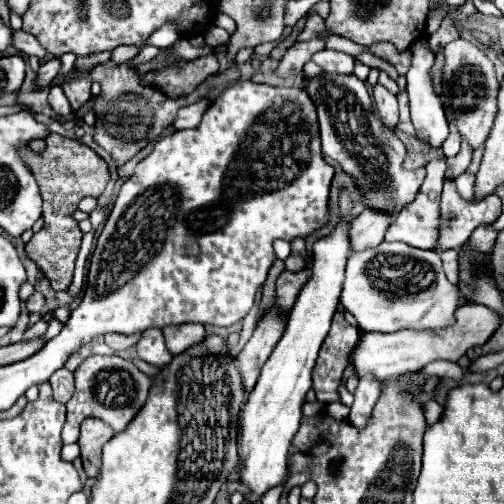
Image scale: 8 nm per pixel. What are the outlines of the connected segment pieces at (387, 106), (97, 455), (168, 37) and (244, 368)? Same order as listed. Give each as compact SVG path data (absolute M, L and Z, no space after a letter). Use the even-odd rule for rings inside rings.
M374 86L374 100L376 100L376 110L378 116L388 130L396 130L398 126L398 100L394 94L390 94L384 86Z
M86 418L80 426L80 458L84 462L84 472L88 478L96 478L100 474L102 466L102 446L114 436L114 430L98 420L98 418Z
M166 24L166 26L162 26L160 30L156 30L152 36L150 36L150 40L148 40L148 44L150 46L156 46L156 48L168 48L168 46L172 46L178 38L180 38L180 26L178 24Z
M272 308L264 318L260 318L258 328L254 330L252 338L242 348L242 352L238 354L236 368L240 370L242 388L246 394L252 392L252 388L256 386L256 380L260 376L264 362L272 354L272 348L276 346L276 342L280 340L282 332L286 328L284 322L286 322L284 316L276 308Z

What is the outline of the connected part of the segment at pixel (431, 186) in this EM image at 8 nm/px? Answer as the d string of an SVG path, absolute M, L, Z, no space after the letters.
M436 158L426 166L426 178L424 184L416 196L416 200L412 204L408 204L408 208L404 208L404 212L400 212L400 216L396 218L394 224L390 224L388 232L386 232L386 240L398 240L404 242L408 246L414 248L422 248L422 250L438 250L438 232L440 232L440 194L442 194L442 180L444 180L444 172L446 172L446 158Z

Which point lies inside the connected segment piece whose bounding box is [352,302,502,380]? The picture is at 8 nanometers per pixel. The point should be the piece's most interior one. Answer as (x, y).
(384, 355)

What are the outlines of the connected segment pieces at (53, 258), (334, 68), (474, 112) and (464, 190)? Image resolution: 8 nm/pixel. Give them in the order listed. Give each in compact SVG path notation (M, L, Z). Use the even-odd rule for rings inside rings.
M58 134L48 136L42 152L34 152L28 148L28 144L20 144L20 158L34 174L44 198L44 228L26 244L26 256L44 272L54 290L66 290L72 282L74 260L82 242L82 232L78 222L72 218L72 212L78 208L78 202L84 196L98 198L104 192L110 180L108 164L86 144Z
M320 50L312 56L312 60L330 74L352 74L354 72L354 58L344 52Z
M454 40L444 48L444 68L442 68L442 106L446 112L446 118L456 130L462 134L462 138L470 144L472 150L478 150L492 126L494 116L498 112L496 96L498 96L498 80L494 74L494 64L488 60L488 56L478 48L476 44L468 40Z
M467 172L456 179L456 188L464 200L470 200L474 195L475 174Z

